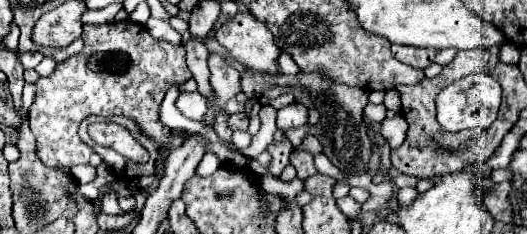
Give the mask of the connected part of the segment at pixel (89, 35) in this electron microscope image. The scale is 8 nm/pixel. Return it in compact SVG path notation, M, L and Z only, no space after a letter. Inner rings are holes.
M132 21L106 23L106 25L84 25L82 39L84 39L84 49L78 55L64 59L62 63L56 65L56 69L50 77L42 77L36 81L38 97L28 111L28 121L30 121L30 129L36 137L38 157L48 167L74 167L80 163L88 163L88 165L96 167L100 163L100 155L78 137L78 127L84 121L84 117L88 117L88 115L106 115L106 117L112 117L116 113L126 115L126 117L134 119L160 147L166 145L172 131L158 121L158 111L160 111L160 103L162 103L166 91L170 89L170 85L192 79L192 73L184 59L184 53L186 53L184 47L172 45L166 41L158 41L158 39L150 37L150 33L146 31L144 25L138 25ZM90 63L96 63L96 71L90 69Z

